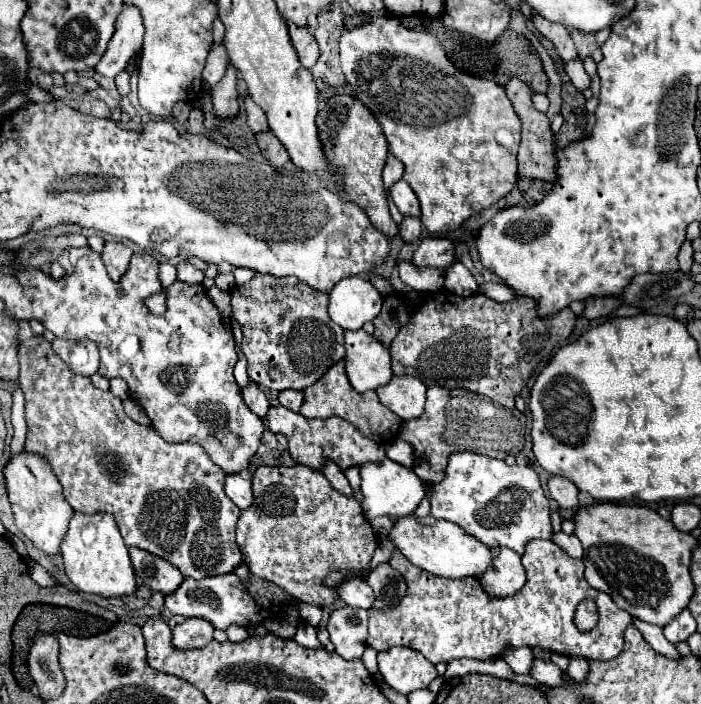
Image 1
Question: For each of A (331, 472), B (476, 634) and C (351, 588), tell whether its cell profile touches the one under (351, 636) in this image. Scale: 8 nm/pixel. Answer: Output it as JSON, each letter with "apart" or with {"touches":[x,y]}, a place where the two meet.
{"A":"apart","B":{"touches":[367,628]},"C":{"touches":[358,607]}}

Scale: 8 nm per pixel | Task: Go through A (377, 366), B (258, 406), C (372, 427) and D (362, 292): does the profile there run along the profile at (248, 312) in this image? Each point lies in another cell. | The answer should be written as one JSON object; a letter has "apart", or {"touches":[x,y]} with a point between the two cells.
{"A":{"touches":[344,345]},"B":{"touches":[257,384]},"C":{"touches":[323,373]},"D":{"touches":[330,316]}}

